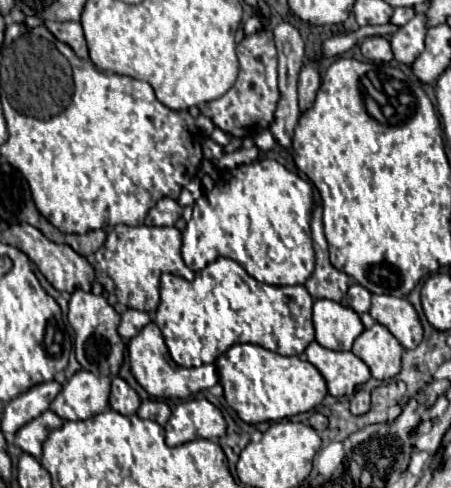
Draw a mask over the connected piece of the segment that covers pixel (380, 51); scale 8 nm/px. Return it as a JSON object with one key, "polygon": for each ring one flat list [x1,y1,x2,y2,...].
{"polygon":[[372,36,372,38,366,38,360,46,362,50,362,56,370,62,390,62,394,56,392,56,392,48,390,48,390,42,382,36]]}

